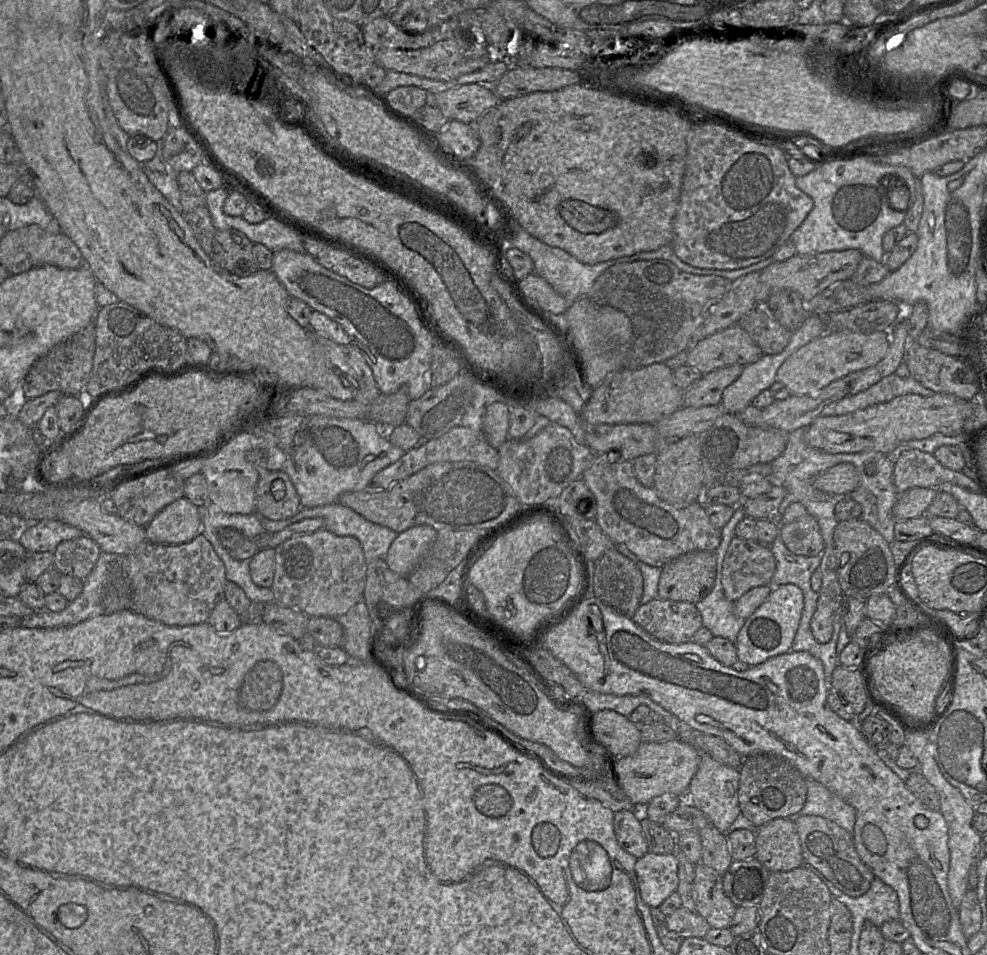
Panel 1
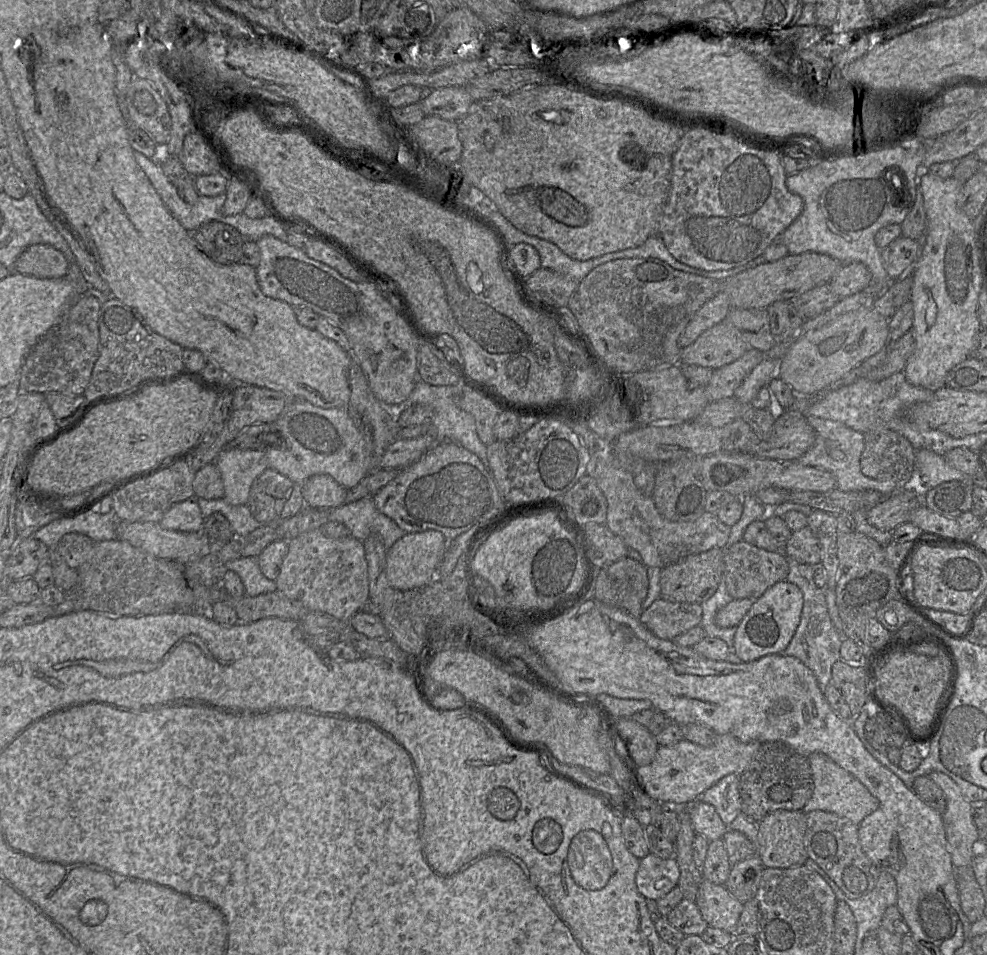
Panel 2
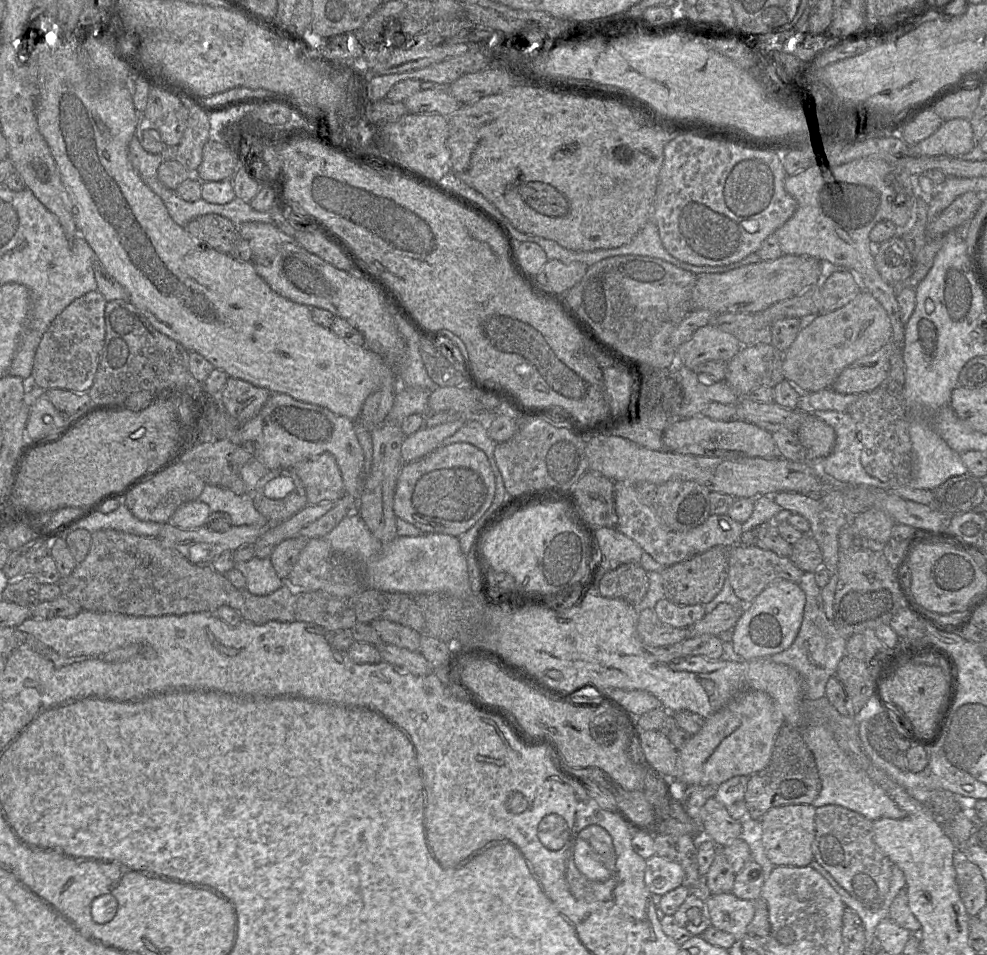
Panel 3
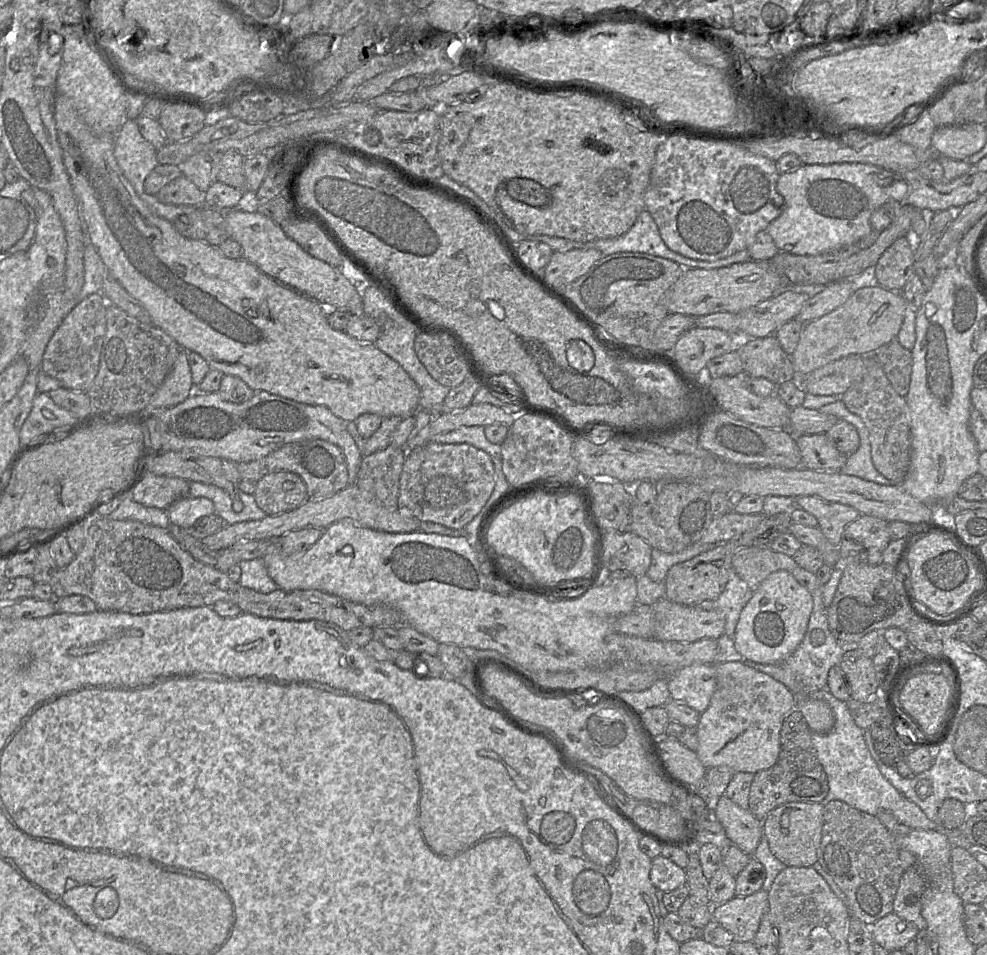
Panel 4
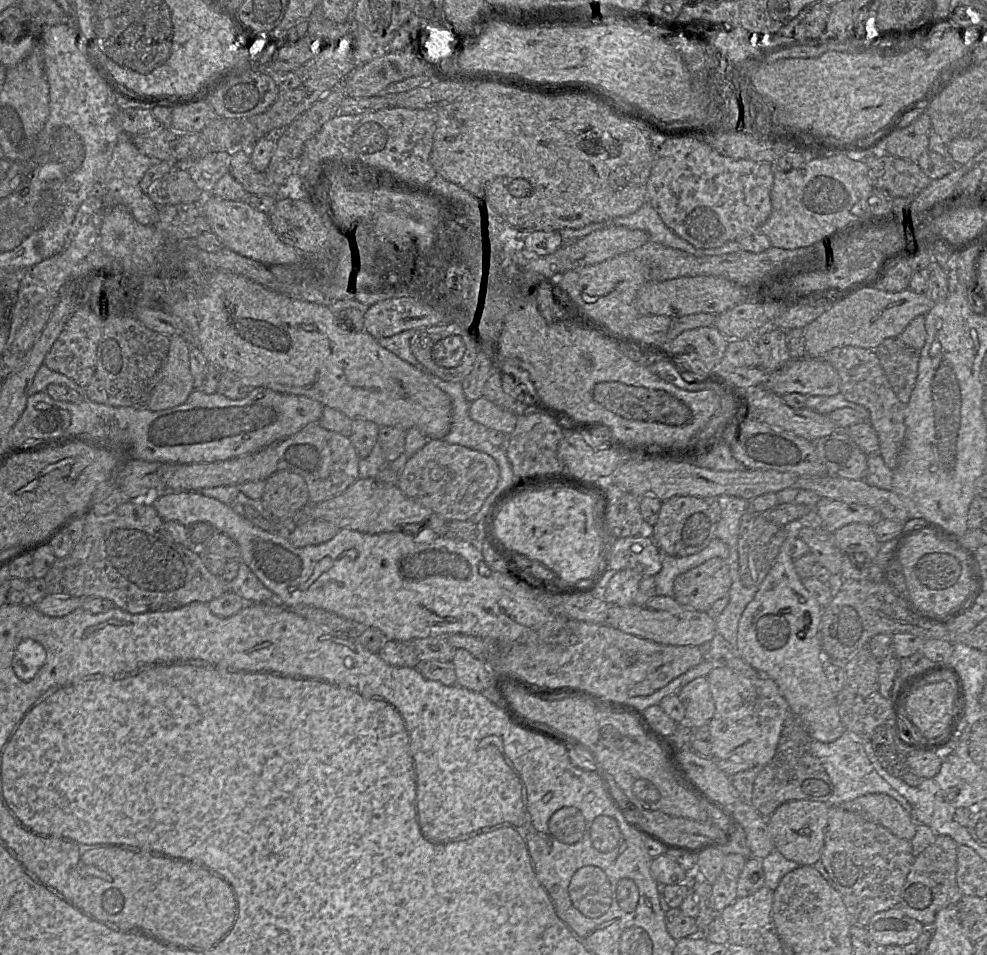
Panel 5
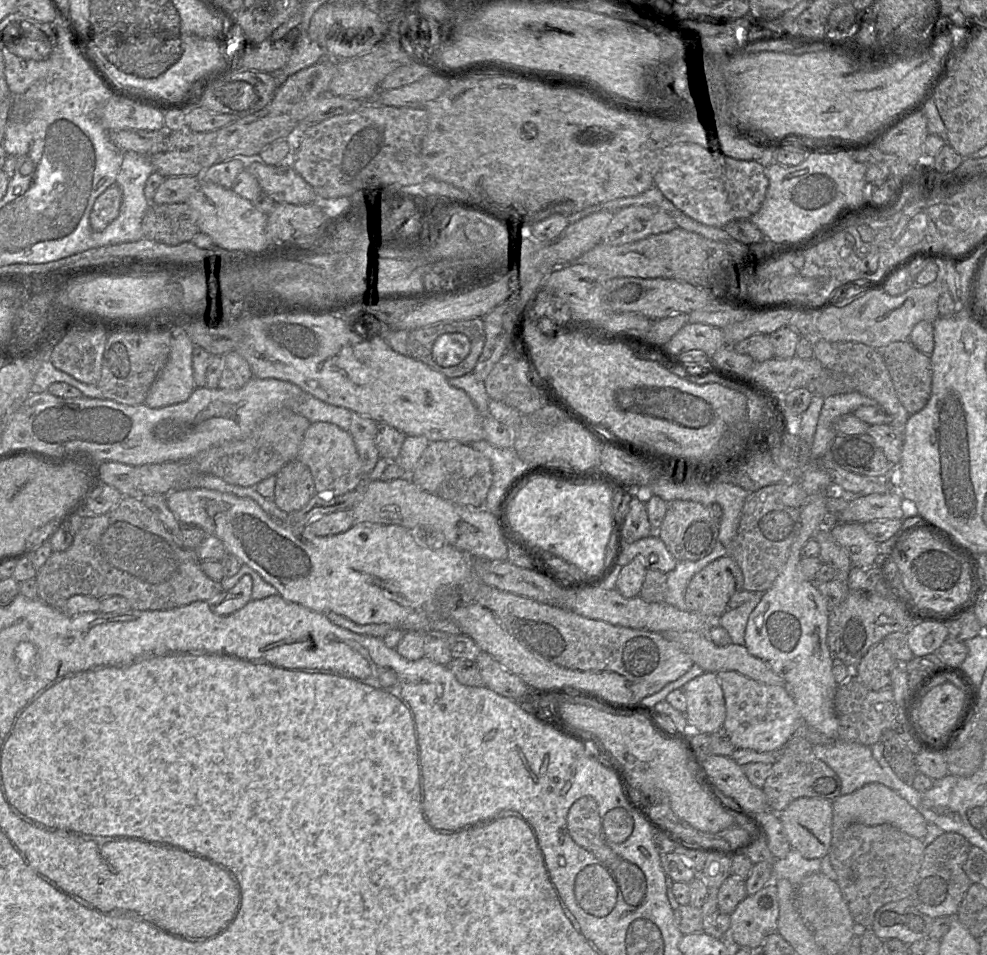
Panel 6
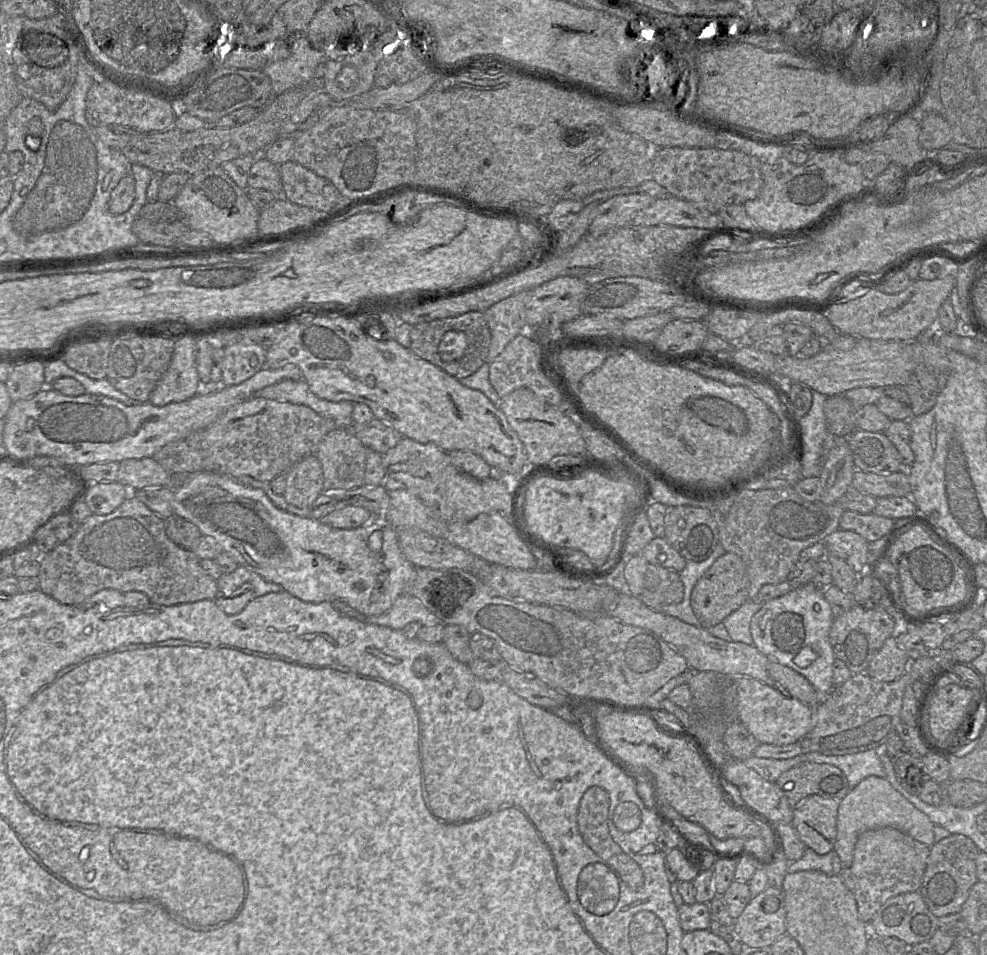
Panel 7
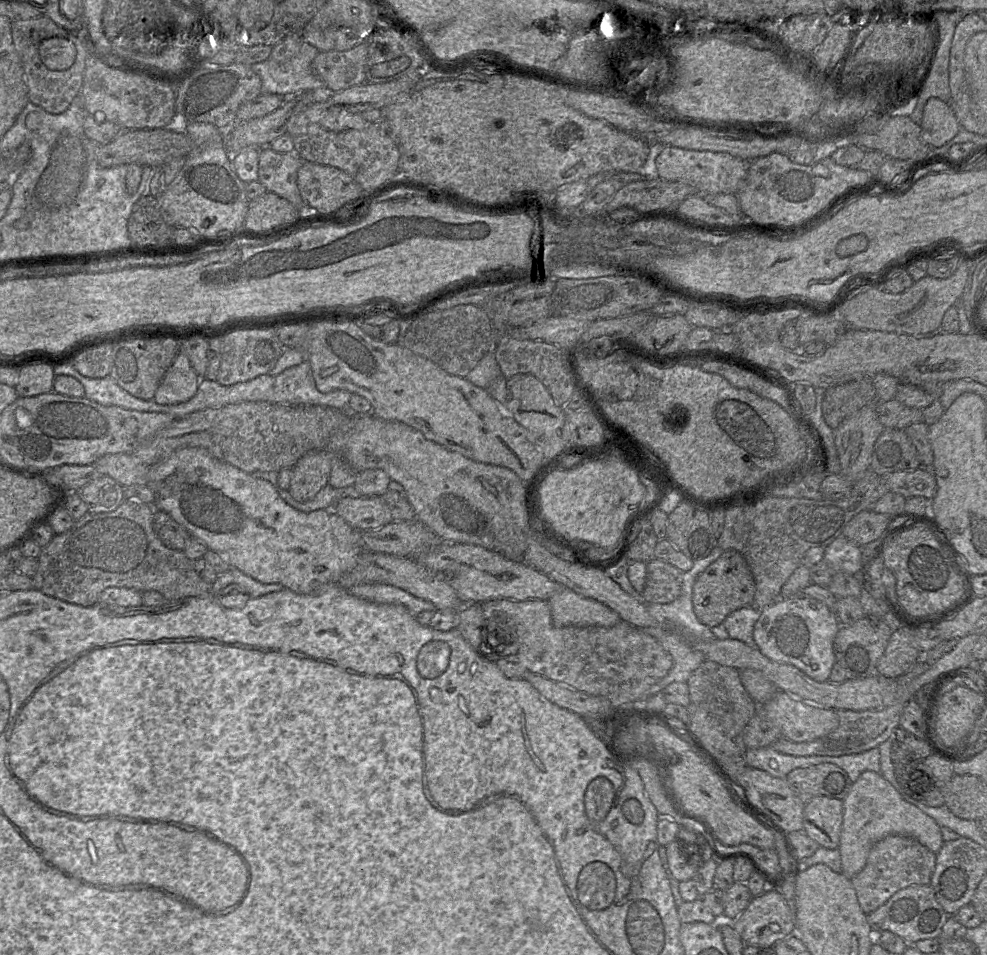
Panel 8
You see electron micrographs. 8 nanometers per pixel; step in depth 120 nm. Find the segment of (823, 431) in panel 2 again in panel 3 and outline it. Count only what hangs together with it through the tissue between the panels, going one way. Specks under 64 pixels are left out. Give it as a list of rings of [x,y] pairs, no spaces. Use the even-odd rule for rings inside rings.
[[[811,410],[811,413],[813,413],[814,416],[816,416],[817,418],[823,420],[828,425],[830,425],[835,431],[836,439],[832,452],[828,456],[824,457],[823,459],[813,462],[819,468],[820,473],[822,473],[825,479],[842,482],[842,484],[870,485],[881,489],[899,488],[899,487],[889,487],[887,483],[882,482],[879,479],[870,476],[865,471],[865,469],[863,468],[860,462],[862,444],[858,438],[857,427],[855,421],[847,412]]]

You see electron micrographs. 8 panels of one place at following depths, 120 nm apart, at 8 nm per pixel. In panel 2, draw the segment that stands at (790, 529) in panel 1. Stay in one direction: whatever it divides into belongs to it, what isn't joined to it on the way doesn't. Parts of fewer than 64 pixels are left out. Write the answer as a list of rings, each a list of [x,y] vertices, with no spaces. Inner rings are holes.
[[[809,526],[793,531],[782,552],[804,564],[819,565],[822,561],[820,541]]]

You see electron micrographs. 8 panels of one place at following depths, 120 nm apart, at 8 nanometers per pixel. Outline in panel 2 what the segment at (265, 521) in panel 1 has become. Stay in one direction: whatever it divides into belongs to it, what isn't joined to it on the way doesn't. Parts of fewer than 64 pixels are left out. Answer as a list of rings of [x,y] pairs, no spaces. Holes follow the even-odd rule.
[[[372,497],[328,509],[327,517],[331,522],[344,524],[350,536],[362,542],[371,534],[378,535],[386,551],[406,534],[392,519],[378,511]]]

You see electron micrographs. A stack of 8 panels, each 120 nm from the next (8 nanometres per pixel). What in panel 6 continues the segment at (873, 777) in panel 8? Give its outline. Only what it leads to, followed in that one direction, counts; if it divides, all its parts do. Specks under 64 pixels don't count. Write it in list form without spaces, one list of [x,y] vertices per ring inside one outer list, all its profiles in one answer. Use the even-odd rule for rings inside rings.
[[[877,782],[868,783],[850,794],[839,795],[832,801],[832,812],[833,839],[841,836],[853,823],[869,826],[890,824],[917,839],[923,839],[927,833],[928,823],[923,815],[893,789]]]

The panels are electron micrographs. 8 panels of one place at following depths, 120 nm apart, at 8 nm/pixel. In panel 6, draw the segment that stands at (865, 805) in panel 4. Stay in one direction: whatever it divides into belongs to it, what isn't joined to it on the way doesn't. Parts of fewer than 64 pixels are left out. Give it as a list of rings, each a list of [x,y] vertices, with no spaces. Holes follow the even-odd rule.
[[[835,741],[813,745],[813,752],[838,775],[841,795],[850,794],[873,782],[892,788],[890,778],[873,757],[870,746]]]

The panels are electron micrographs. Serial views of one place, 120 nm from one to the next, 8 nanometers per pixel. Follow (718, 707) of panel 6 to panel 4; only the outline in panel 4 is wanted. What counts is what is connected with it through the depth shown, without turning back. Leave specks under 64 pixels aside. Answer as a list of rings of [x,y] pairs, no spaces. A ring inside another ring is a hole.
[[[692,664],[667,680],[671,700],[684,703],[701,714],[708,708],[716,689],[715,664]]]

